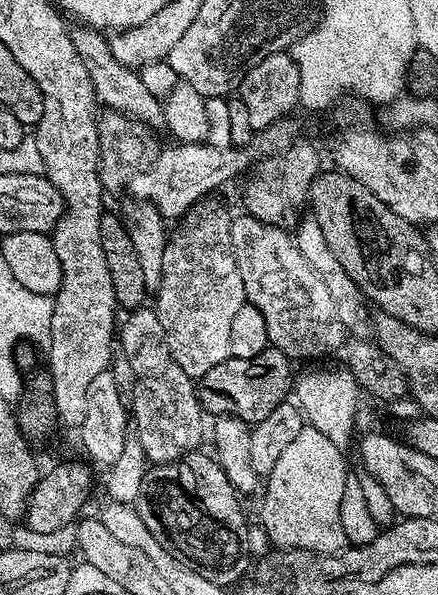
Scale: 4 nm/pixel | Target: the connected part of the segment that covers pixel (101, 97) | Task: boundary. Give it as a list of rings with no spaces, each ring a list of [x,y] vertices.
[[[79,24],[76,27],[71,30],[73,48],[77,48],[77,56],[81,56],[81,64],[85,64],[85,72],[89,72],[96,99],[104,107],[117,110],[126,118],[135,118],[138,122],[144,122],[152,131],[159,132],[159,129],[162,131],[166,127],[166,118],[163,115],[164,103],[145,88],[145,84],[132,67],[117,60],[117,56],[111,51],[110,41],[100,31],[86,24]]]

